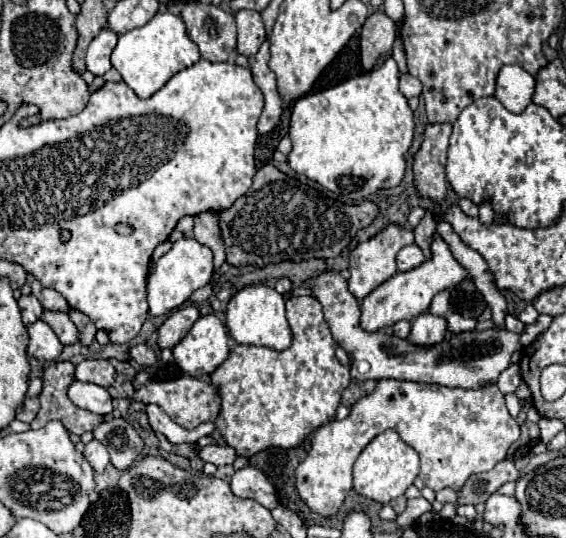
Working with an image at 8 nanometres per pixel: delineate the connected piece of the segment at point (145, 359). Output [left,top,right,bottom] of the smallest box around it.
[129,345,157,365]

